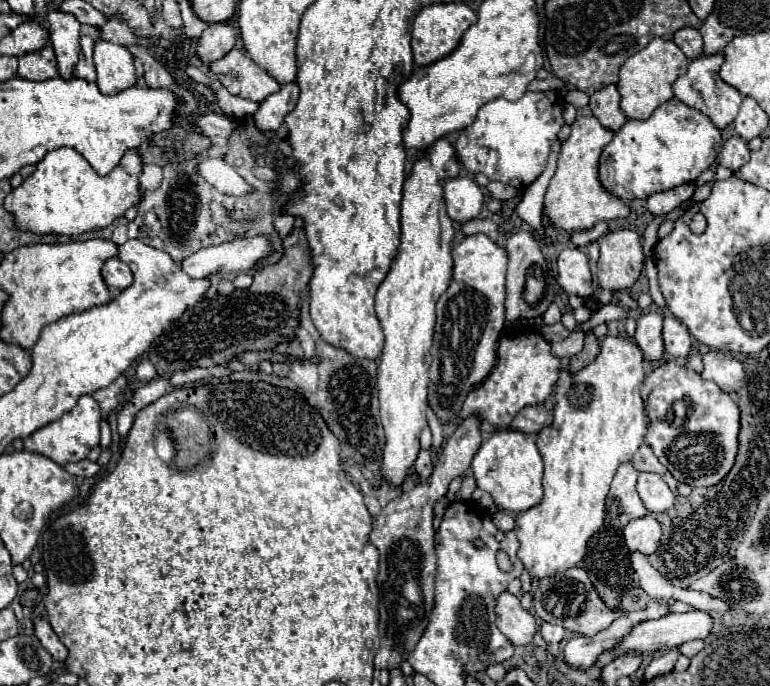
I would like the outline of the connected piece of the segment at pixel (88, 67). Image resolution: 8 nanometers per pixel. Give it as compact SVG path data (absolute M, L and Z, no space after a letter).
M81 35L81 53L79 53L79 63L75 67L75 77L85 79L85 81L95 81L93 45L95 41L89 35Z

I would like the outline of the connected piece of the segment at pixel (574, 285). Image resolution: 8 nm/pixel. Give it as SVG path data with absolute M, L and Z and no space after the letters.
M579 247L563 249L557 259L557 268L557 281L565 289L565 293L579 297L587 297L593 293L591 269L585 251L581 251Z

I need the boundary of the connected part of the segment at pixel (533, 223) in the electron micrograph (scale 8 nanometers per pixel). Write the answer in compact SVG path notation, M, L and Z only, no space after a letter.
M559 141L553 145L551 155L549 155L549 163L547 169L537 177L535 183L531 183L521 199L521 203L517 205L517 213L519 217L533 229L537 229L537 233L541 235L541 209L543 209L543 197L547 191L547 185L551 181L551 177L555 175L557 169L557 155L559 155Z

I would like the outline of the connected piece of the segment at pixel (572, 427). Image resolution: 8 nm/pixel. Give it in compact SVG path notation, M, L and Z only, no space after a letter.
M607 335L605 345L601 347L597 359L579 373L571 375L569 367L561 369L555 393L557 405L553 409L553 423L537 435L537 447L545 465L543 473L545 497L537 507L519 513L515 521L515 533L519 539L517 557L523 561L525 569L533 579L553 577L555 573L563 573L567 569L577 567L587 553L587 541L595 531L603 527L605 497L609 493L609 483L617 467L623 461L631 461L631 457L645 439L647 423L639 391L643 381L645 381L643 351L635 345L633 339L619 335Z

